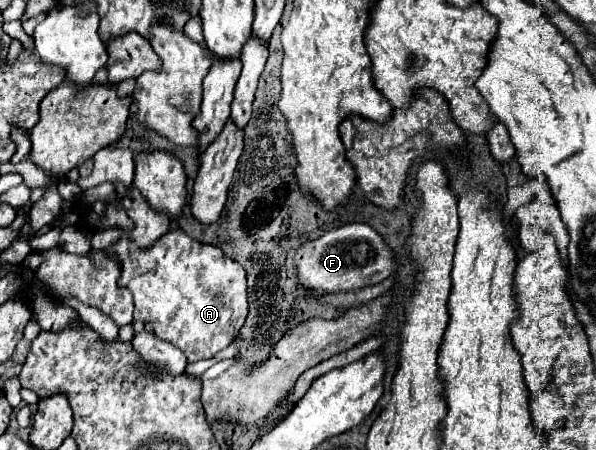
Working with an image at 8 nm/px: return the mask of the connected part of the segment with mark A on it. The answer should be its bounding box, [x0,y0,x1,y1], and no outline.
[104,230,248,362]

